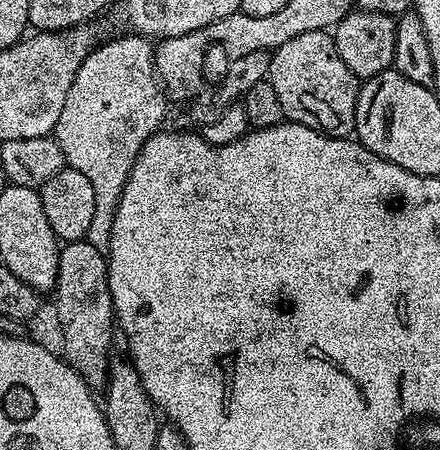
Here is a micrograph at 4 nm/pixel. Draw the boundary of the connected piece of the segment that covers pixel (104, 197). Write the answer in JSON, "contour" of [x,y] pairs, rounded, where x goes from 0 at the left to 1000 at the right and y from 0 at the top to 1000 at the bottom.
{"contour":[[[307,89],[316,93],[252,93],[245,102],[236,98],[218,100],[216,109],[207,113],[202,124],[193,124],[193,133],[170,162],[170,176],[161,182],[157,204],[143,224],[139,240],[139,258],[125,278],[123,309],[134,316],[139,338],[143,340],[148,362],[159,376],[184,382],[184,391],[202,398],[202,409],[211,409],[211,489],[202,498],[202,516],[195,524],[195,536],[211,542],[211,551],[241,558],[248,533],[252,531],[252,516],[257,511],[257,480],[266,471],[266,453],[275,444],[275,427],[284,418],[284,400],[298,380],[298,364],[307,358],[311,344],[330,311],[339,311],[355,293],[373,278],[370,260],[380,253],[380,236],[384,238],[382,220],[375,216],[364,184],[357,180],[357,167],[348,153],[348,102],[334,89]]]}

